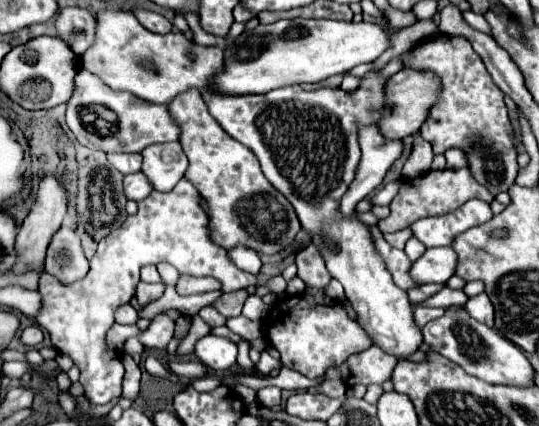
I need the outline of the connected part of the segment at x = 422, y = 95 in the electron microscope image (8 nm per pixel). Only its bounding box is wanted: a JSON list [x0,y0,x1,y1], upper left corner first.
[377,68,439,140]

